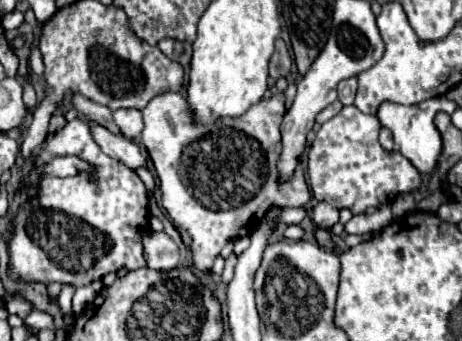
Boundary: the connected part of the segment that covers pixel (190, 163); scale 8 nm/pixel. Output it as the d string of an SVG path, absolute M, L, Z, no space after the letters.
M162 91L160 95L156 95L144 109L142 109L142 115L144 115L144 129L142 129L142 135L140 135L140 141L144 143L144 147L148 149L148 155L156 167L156 173L158 173L158 179L160 179L160 191L162 191L162 207L166 209L168 217L174 221L174 225L180 229L180 231L186 231L186 235L190 237L190 251L192 251L192 265L194 269L198 271L204 271L206 275L212 275L212 265L214 265L214 259L220 255L222 247L226 245L226 241L232 241L234 237L248 237L252 235L252 231L256 231L256 227L260 225L262 217L268 213L270 207L304 207L308 201L310 201L310 189L306 185L306 179L304 179L304 161L300 157L300 163L296 165L296 171L292 173L292 179L288 181L282 181L280 183L280 175L278 175L278 159L280 159L280 123L282 123L282 117L286 113L286 97L284 93L276 93L272 95L268 101L258 101L256 105L252 105L242 117L238 119L222 119L214 125L208 125L208 127L198 127L192 123L190 119L190 113L188 113L188 103L186 99L176 93L176 91Z

